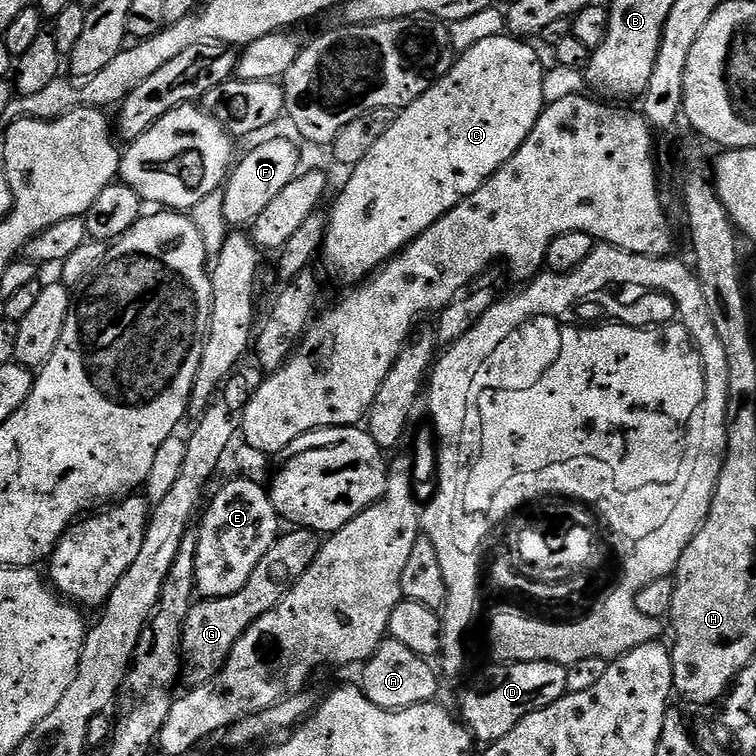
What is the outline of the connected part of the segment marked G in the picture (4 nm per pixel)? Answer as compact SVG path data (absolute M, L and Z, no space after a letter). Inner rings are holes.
M293 527L288 531L277 536L274 546L270 546L270 550L266 550L266 554L262 554L262 562L258 562L258 566L254 566L254 574L250 574L250 578L246 578L246 586L242 586L242 590L213 600L200 598L193 603L180 635L182 676L183 679L189 680L189 685L205 684L214 679L224 668L224 663L228 661L230 650L234 650L234 642L238 642L238 638L242 638L242 634L246 634L246 630L251 624L258 622L258 618L262 618L262 614L274 610L274 606L278 606L280 599L291 590L294 582L298 582L298 578L302 578L302 574L306 574L306 570L314 562L314 558L320 552L321 537L317 533L311 532L309 528Z

